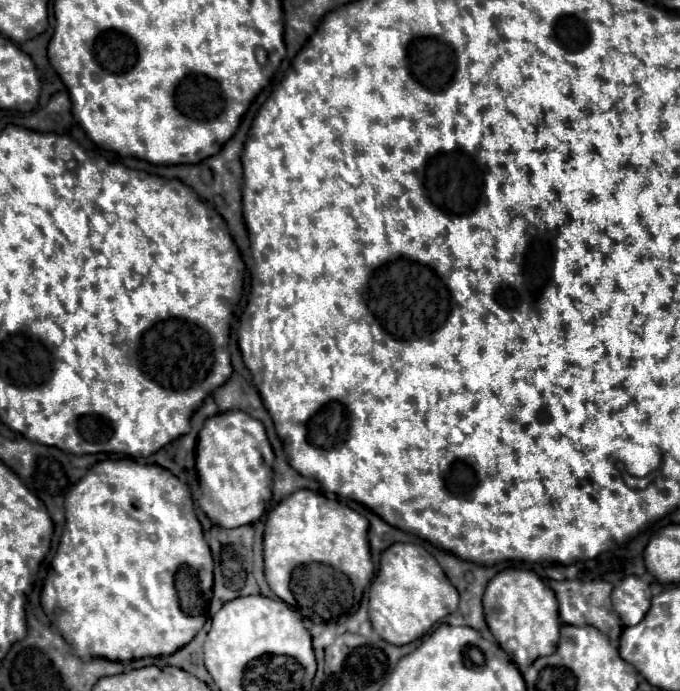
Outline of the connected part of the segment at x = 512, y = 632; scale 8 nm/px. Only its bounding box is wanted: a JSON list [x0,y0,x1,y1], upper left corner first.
[483,568,559,666]

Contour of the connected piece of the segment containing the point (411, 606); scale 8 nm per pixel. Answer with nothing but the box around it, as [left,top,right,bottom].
[369,544,459,644]

